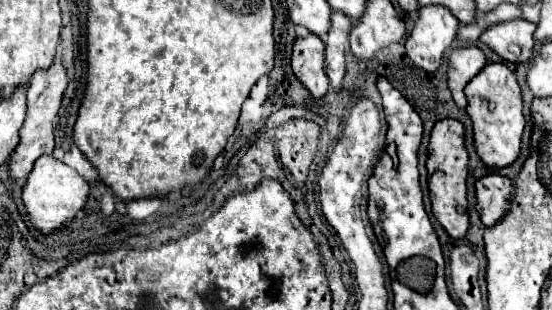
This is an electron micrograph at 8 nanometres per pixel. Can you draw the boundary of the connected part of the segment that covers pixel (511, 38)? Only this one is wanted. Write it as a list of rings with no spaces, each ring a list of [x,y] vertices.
[[[521,18],[519,22],[505,22],[505,26],[491,26],[479,40],[507,62],[527,62],[533,54],[535,28],[533,22]]]

